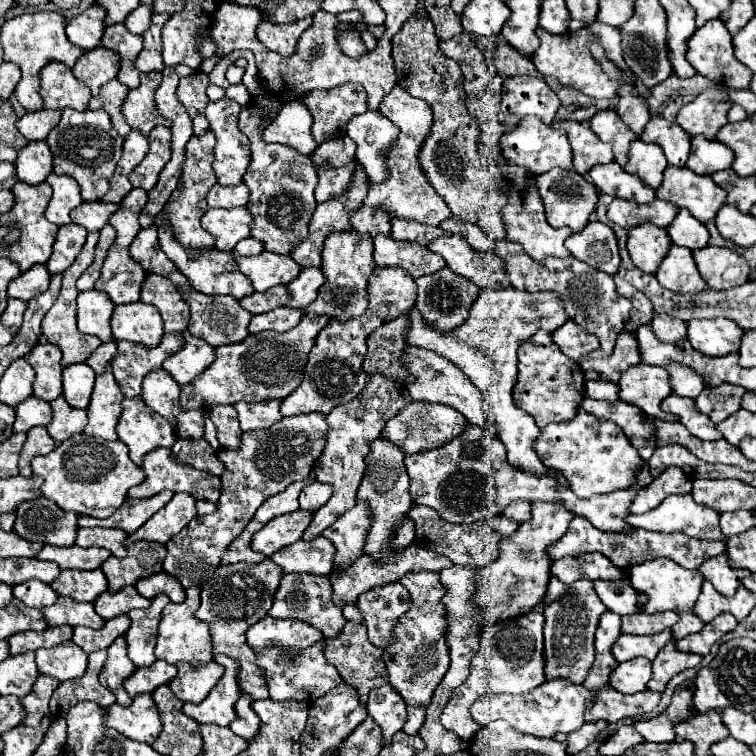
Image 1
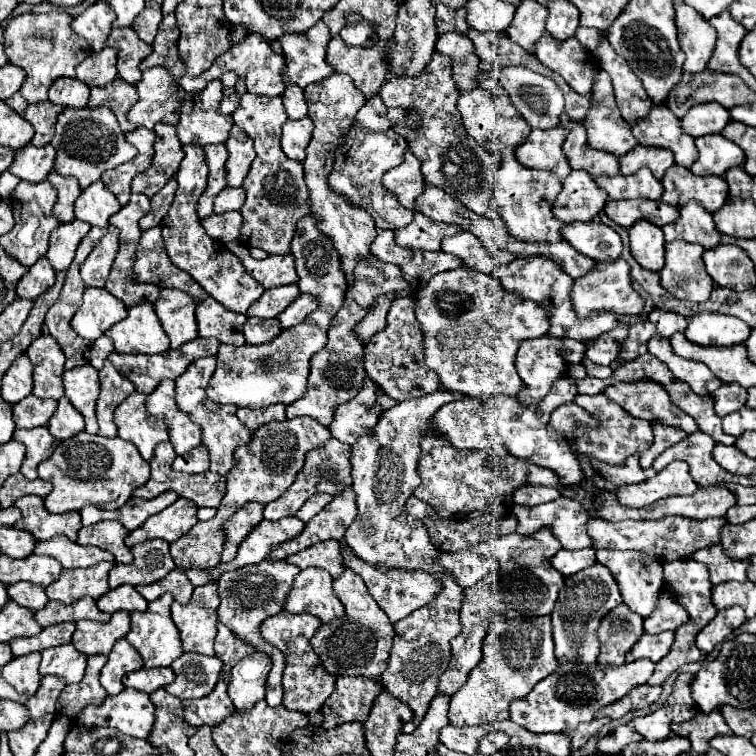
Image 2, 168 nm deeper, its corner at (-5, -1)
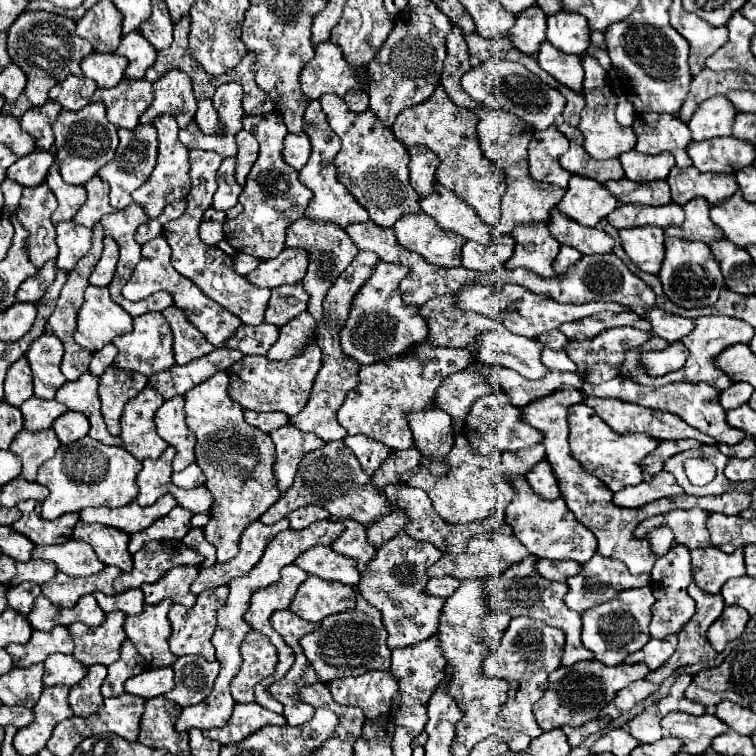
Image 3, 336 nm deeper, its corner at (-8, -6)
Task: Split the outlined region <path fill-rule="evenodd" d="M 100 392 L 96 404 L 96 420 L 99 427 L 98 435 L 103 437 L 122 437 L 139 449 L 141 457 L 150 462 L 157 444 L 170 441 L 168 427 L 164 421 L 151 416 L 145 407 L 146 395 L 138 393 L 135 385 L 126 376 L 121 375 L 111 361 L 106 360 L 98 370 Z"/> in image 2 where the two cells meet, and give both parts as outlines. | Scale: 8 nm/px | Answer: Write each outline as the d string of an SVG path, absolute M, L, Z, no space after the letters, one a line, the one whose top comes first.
M106 360L98 370L100 392L96 404L98 435L114 438L118 436L114 423L114 412L119 403L136 391L135 385L126 376L121 375L111 361Z
M134 391L116 407L114 423L117 426L118 437L133 443L141 452L141 457L150 462L156 445L170 441L170 437L165 422L151 416L145 403L146 395Z

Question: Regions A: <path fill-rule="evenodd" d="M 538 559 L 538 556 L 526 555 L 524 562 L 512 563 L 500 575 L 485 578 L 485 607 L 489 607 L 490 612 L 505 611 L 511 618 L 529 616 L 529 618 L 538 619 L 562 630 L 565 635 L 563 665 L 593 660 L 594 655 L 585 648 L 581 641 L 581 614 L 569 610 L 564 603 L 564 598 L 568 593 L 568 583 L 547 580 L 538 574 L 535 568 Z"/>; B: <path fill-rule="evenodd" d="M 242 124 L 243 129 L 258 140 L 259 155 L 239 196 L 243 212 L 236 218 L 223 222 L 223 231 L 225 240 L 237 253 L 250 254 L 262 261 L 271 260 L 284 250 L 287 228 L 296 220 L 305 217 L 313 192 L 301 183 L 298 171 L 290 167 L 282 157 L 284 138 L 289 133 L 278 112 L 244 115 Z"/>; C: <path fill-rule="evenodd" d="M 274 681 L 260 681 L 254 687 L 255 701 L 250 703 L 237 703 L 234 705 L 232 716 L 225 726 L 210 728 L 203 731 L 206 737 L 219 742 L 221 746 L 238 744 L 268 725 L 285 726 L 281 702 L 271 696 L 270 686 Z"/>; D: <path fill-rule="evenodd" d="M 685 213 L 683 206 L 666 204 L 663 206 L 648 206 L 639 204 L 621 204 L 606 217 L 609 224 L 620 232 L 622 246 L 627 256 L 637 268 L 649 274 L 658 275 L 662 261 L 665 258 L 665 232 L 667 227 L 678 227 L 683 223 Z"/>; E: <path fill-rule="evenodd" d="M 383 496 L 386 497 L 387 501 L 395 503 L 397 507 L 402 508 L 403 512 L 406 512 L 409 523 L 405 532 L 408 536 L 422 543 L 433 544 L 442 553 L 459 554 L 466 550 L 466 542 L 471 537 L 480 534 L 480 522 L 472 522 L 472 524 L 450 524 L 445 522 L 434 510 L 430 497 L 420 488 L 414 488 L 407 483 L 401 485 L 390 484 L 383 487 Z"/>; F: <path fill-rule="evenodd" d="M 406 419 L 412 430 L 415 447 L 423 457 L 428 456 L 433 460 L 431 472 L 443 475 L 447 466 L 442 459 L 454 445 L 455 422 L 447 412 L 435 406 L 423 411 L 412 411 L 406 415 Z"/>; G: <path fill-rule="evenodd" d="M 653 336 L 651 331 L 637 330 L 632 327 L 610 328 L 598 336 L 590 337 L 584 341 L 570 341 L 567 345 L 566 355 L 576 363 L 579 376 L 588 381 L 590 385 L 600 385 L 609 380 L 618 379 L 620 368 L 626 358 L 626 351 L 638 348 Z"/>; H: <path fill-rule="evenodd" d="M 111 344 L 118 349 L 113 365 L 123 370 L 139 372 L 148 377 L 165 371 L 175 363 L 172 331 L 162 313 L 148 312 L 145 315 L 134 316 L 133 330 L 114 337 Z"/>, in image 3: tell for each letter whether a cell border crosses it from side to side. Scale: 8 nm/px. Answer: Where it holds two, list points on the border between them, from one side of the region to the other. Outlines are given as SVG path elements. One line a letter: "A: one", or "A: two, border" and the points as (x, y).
A: one
B: one
C: two, border (255, 700), (259, 705), (282, 714)
D: two, border (663, 229), (658, 226), (647, 225), (621, 228), (619, 230)
E: one
F: one
G: one
H: one

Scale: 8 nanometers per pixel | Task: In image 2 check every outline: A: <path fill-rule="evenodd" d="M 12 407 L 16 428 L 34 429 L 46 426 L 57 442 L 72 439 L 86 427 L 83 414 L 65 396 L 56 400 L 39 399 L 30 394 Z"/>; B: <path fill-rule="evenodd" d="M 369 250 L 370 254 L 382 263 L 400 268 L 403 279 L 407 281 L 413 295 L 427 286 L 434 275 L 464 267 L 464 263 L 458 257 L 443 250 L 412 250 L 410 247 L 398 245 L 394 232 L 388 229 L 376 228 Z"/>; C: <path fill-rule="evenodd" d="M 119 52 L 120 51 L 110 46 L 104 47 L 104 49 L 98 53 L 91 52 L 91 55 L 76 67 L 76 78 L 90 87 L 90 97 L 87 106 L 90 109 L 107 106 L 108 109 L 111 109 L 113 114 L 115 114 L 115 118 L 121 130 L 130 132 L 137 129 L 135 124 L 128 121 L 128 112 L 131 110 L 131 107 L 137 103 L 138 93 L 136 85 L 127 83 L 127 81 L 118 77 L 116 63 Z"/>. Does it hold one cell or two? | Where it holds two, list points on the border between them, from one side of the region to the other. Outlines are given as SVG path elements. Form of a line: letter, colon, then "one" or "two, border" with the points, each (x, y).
A: two, border (58, 400), (54, 412), (48, 419), (47, 425)
B: one
C: two, border (117, 76), (103, 86), (93, 86), (90, 88)

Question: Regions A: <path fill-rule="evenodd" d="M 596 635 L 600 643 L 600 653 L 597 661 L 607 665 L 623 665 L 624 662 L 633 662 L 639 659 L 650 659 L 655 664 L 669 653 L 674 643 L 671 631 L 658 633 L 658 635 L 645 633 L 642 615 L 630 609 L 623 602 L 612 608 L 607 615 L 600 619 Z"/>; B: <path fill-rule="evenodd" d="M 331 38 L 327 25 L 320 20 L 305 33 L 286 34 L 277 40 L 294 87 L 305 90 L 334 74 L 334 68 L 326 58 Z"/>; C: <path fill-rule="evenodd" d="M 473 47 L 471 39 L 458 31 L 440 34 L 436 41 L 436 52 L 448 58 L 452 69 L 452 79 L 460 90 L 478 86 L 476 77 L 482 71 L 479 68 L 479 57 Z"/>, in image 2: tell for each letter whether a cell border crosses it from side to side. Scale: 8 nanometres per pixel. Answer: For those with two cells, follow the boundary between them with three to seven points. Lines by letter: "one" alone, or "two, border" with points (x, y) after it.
A: two, border (644, 632), (625, 654), (626, 661)
B: one
C: one

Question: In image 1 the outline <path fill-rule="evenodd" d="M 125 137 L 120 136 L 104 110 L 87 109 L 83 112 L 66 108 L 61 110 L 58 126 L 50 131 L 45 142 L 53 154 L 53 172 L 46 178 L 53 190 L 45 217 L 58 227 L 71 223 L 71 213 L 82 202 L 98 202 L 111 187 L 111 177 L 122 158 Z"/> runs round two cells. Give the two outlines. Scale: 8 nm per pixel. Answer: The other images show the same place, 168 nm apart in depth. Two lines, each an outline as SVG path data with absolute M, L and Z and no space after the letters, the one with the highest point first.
M66 108L61 110L58 126L50 131L45 142L53 154L53 172L71 176L80 185L84 202L98 202L111 187L111 177L122 158L125 137L120 136L111 124L110 115L104 110L87 109L83 112Z
M51 172L46 178L53 190L52 199L45 210L45 217L58 227L71 223L71 213L82 204L80 185L71 176Z

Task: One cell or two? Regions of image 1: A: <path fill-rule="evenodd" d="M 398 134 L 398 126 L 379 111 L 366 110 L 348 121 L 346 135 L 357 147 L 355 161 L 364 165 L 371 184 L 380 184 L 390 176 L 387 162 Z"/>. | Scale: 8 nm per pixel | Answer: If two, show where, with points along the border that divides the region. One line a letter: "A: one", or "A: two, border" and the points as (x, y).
A: one

